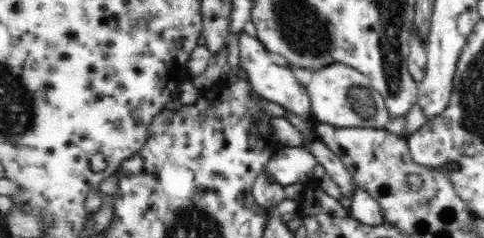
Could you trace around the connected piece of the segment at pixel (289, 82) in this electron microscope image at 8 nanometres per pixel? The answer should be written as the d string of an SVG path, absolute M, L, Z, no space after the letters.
M251 30L240 35L239 50L241 55L240 70L248 74L252 89L260 98L277 103L300 117L311 118L312 104L306 87L297 80L291 68L281 67L271 61L265 46L257 40Z

